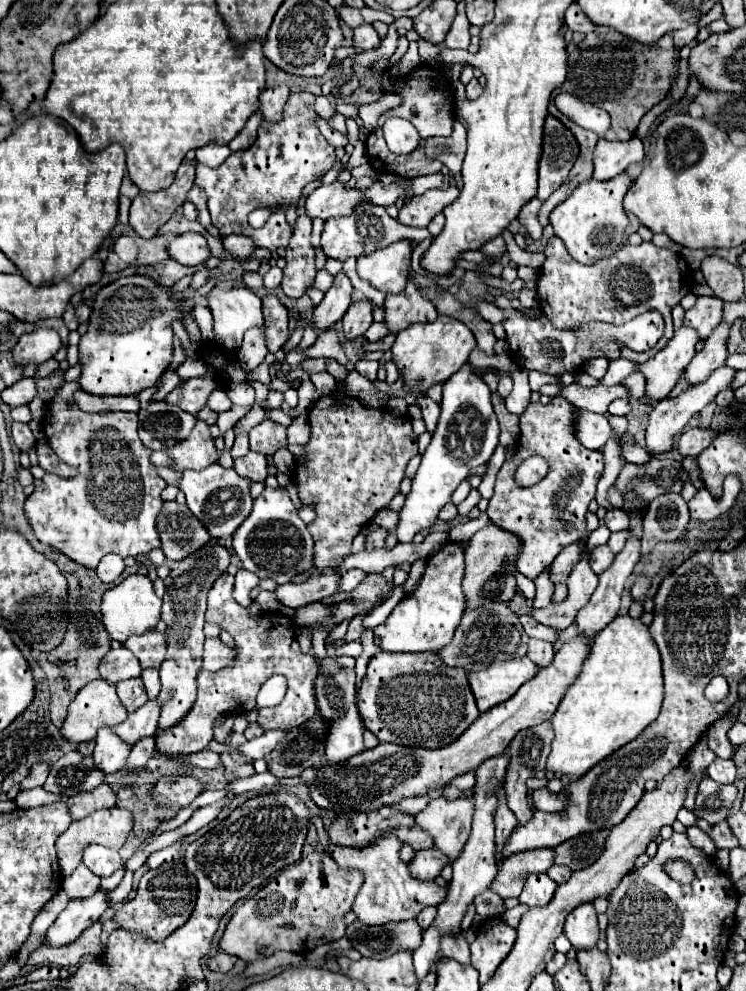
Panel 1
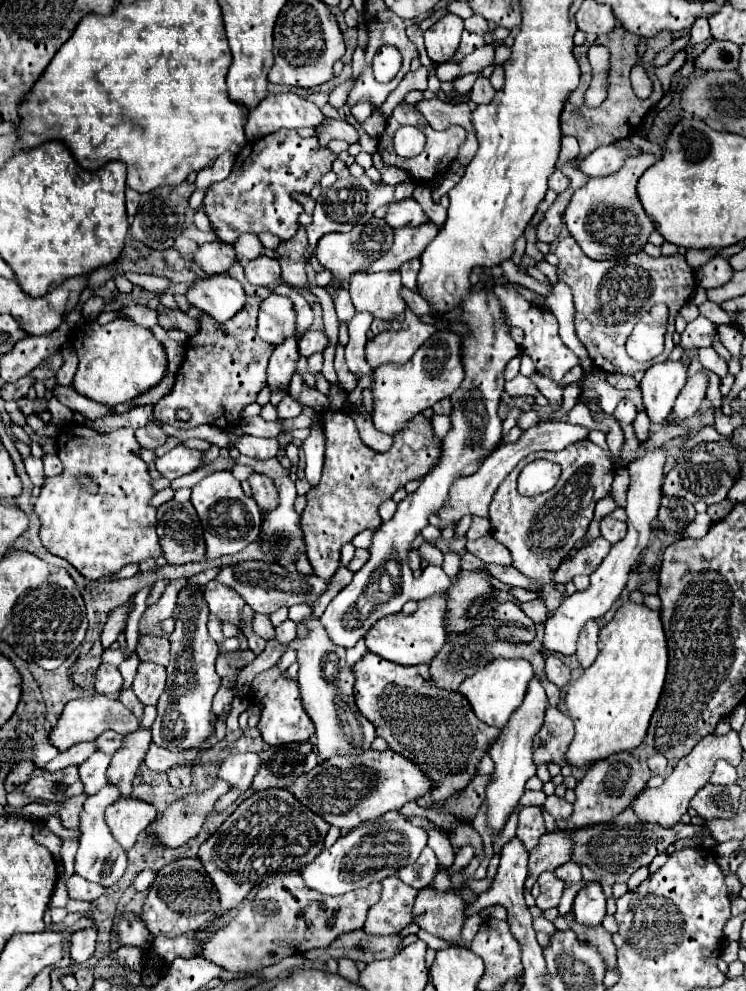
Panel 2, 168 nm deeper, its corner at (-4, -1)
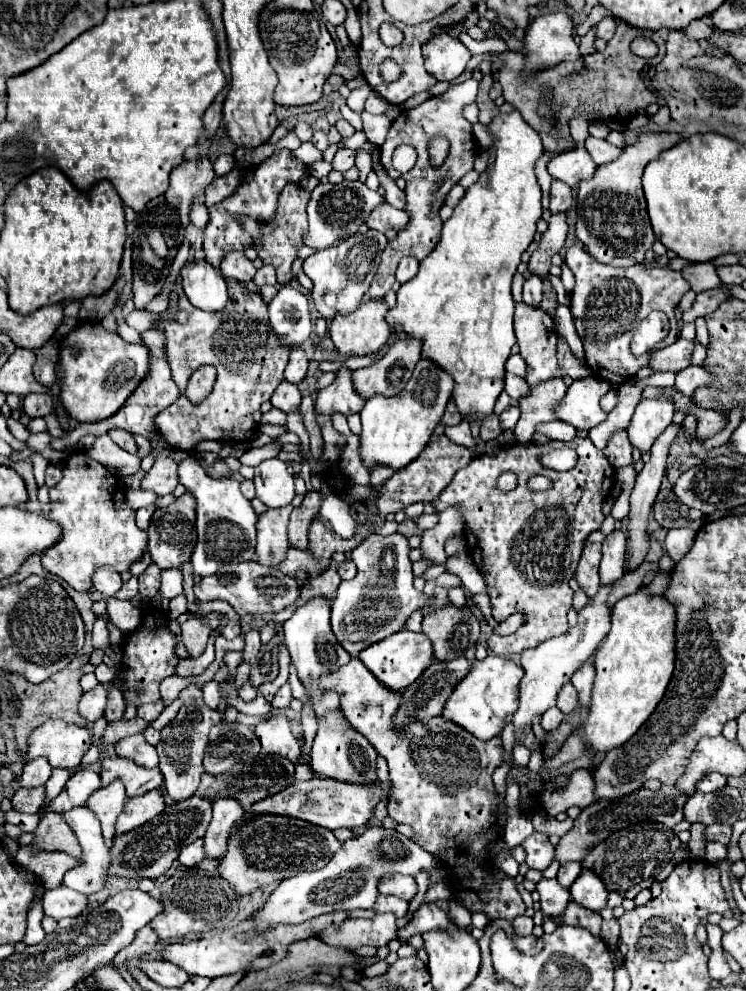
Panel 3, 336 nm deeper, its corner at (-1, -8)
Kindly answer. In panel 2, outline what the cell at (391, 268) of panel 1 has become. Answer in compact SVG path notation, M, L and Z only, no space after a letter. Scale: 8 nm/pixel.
M398 270L356 272L350 278L350 296L356 310L368 310L382 320L392 320L406 310L400 290L402 282Z

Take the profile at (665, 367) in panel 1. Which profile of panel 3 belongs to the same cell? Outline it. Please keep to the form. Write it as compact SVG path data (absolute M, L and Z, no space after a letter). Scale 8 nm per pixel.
M667 397L641 399L627 427L631 445L641 453L649 453L649 447L653 447L661 431L669 427L673 413L673 403Z

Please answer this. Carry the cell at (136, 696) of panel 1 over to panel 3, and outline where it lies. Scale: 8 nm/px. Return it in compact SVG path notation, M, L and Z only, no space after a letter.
M109 683L109 685L107 685L107 695L109 695L109 699L107 699L107 707L105 707L103 717L107 719L107 723L119 721L119 719L123 717L123 713L125 713L123 693L121 693L119 687L115 687L113 683Z

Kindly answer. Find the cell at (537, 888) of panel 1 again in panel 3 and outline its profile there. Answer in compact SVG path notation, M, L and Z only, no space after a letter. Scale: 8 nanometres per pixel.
M541 879L537 883L537 893L541 895L541 911L547 917L563 915L567 903L571 901L569 889L561 887L557 879Z

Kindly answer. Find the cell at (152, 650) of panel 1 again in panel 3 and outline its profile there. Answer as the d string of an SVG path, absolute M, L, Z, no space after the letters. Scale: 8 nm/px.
M163 701L151 703L151 705L141 705L141 707L137 707L137 717L145 719L147 723L151 723L151 721L155 721L159 717L161 711L163 711Z

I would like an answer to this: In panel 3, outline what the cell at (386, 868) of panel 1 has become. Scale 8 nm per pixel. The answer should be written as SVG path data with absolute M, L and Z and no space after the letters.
M381 913L365 921L345 919L341 927L325 927L325 931L321 931L319 935L321 941L349 951L357 951L367 945L383 947L395 937L397 937L397 917L393 913Z

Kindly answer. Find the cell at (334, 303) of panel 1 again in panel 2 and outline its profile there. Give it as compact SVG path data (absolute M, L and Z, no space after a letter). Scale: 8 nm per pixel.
M310 330L306 332L300 340L298 340L298 346L300 346L300 356L310 356L314 352L320 352L324 346L328 344L328 336L322 332L322 330Z

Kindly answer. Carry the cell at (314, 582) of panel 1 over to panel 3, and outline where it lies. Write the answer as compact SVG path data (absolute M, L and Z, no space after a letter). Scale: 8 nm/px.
M257 561L231 563L221 567L215 575L203 577L199 585L195 585L195 597L199 601L227 601L241 617L245 615L263 615L263 613L279 613L283 607L293 605L299 597L299 587L293 577L283 575L275 567L259 565Z

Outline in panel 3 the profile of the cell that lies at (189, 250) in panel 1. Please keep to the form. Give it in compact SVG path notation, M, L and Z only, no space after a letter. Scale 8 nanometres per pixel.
M227 253L221 261L221 273L225 279L235 279L235 281L241 281L241 283L247 283L247 281L253 281L255 277L255 267L253 263L245 257L245 253Z

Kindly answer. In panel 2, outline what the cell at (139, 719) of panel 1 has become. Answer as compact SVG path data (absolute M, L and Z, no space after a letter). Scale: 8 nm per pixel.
M140 726L136 732L124 736L122 746L112 756L112 762L108 766L108 782L118 784L122 796L128 796L132 792L132 778L136 776L138 766L144 762L148 744L152 744L152 730Z

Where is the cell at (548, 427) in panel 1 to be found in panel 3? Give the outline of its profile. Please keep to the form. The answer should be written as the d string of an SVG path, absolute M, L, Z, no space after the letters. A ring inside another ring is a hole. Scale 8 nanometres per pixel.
M575 437L569 443L561 441L549 441L547 445L535 445L535 443L513 443L509 447L501 447L497 455L479 455L475 457L467 467L459 469L453 477L453 481L441 491L441 495L431 501L435 507L435 513L441 513L447 507L461 507L463 519L465 519L465 537L467 537L467 551L471 553L473 563L477 565L479 573L485 579L487 585L487 595L491 597L493 605L493 617L497 621L507 619L513 613L523 613L525 623L509 637L495 637L493 641L487 641L487 647L497 653L497 655L511 655L511 653L521 653L523 649L537 647L547 639L553 639L557 635L565 635L569 631L567 623L567 613L571 609L571 599L573 591L569 587L569 579L575 575L575 567L579 563L585 539L601 529L603 523L603 513L601 513L601 503L609 495L611 487L615 481L615 469L609 465L607 457L603 451L599 451L591 439L581 439ZM559 447L569 447L579 453L579 461L571 471L559 473L541 467L539 463L539 453L559 449ZM503 471L515 471L519 477L519 485L515 491L503 493L495 487L495 481L499 473ZM533 475L543 475L553 481L553 487L549 491L529 491L529 487L523 487Z

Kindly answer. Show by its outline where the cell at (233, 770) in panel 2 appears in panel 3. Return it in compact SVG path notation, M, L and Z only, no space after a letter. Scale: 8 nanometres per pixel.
M217 799L213 803L213 819L203 837L205 841L205 857L219 861L225 855L227 839L237 819L243 817L243 809L235 799Z

